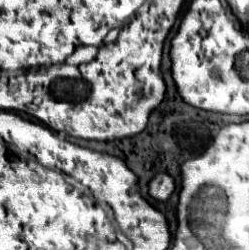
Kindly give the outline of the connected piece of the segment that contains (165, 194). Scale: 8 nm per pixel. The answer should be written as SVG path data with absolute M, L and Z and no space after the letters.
M156 173L154 179L150 181L150 197L158 201L168 201L174 189L176 189L176 181L168 173Z

